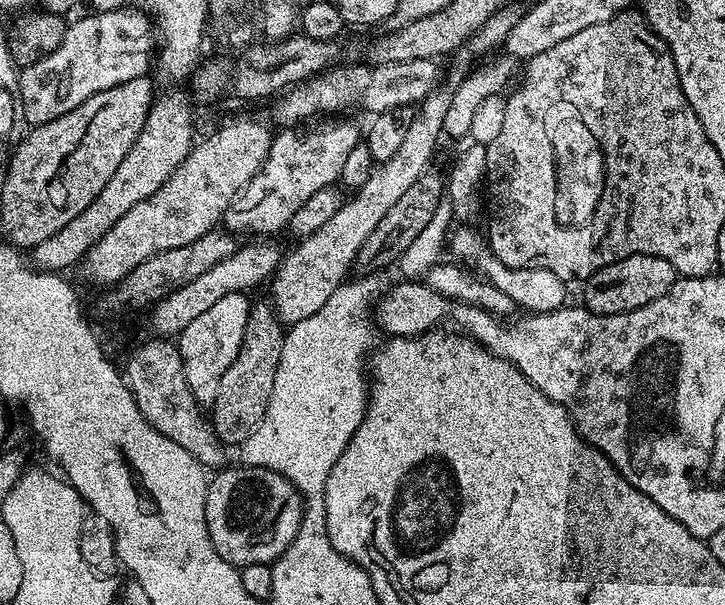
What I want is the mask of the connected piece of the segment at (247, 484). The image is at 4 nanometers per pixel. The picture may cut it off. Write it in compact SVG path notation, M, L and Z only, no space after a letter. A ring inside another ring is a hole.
M239 466L240 468L227 467L220 470L211 477L208 493L206 494L206 526L210 530L210 538L214 542L214 550L226 562L237 566L246 564L272 564L281 556L289 546L294 542L294 538L300 529L300 523L304 520L304 498L296 491L296 487L292 485L291 480L287 480L281 472L271 472L269 468L249 468L247 466Z

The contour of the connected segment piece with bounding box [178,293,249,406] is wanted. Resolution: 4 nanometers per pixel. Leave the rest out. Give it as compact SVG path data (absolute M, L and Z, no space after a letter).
M239 293L226 294L210 310L198 314L194 322L182 329L178 340L184 343L181 360L185 366L186 380L191 386L194 398L201 406L212 406L218 398L219 383L235 359L238 358L246 334L249 311L238 310Z

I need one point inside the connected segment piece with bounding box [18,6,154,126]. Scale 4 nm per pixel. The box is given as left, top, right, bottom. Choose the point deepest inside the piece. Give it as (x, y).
(108, 48)

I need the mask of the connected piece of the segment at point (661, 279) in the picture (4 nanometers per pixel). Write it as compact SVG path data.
M627 256L610 266L602 266L587 280L583 281L584 300L589 312L597 312L599 315L614 315L619 312L638 310L654 298L662 298L670 286L674 286L678 279L676 268L666 258L657 256Z

